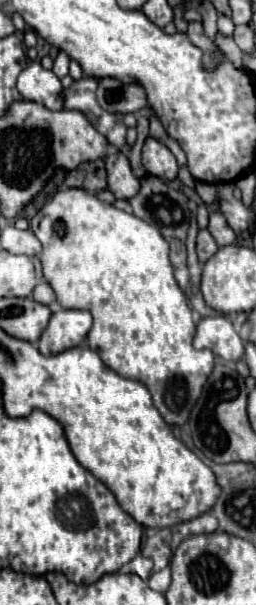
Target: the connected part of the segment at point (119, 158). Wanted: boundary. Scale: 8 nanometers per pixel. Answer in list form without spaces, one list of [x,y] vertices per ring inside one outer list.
[[[114,153],[106,159],[108,189],[116,199],[130,199],[140,191],[140,179],[132,173],[128,157],[124,153]]]

